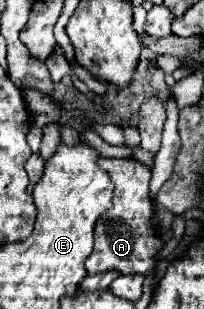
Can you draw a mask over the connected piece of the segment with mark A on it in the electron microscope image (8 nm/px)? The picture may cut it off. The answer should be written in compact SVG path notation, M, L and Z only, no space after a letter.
M102 158L98 160L102 170L110 172L110 180L114 182L112 208L98 216L94 226L94 252L86 260L86 270L90 276L116 270L120 274L142 274L148 276L154 270L156 256L164 248L164 242L158 238L158 232L152 224L154 202L148 194L150 170L134 158Z

